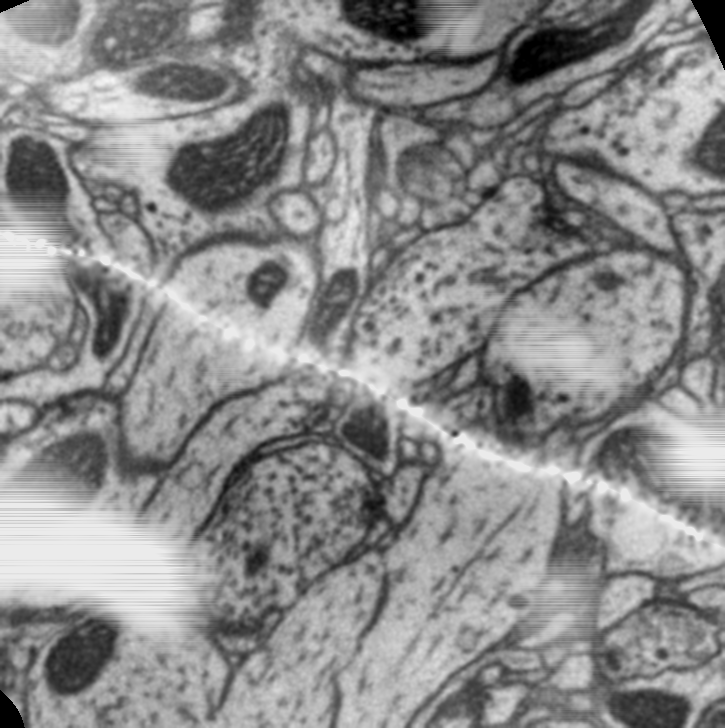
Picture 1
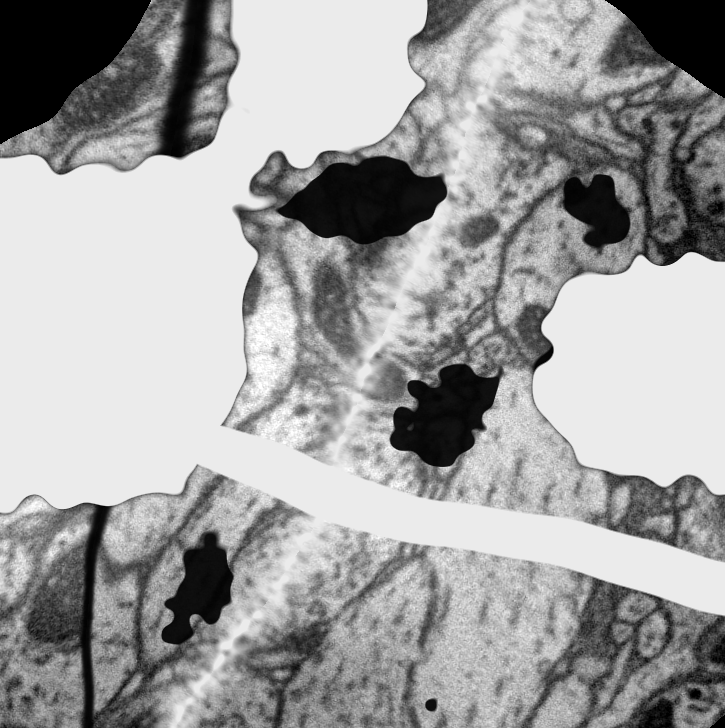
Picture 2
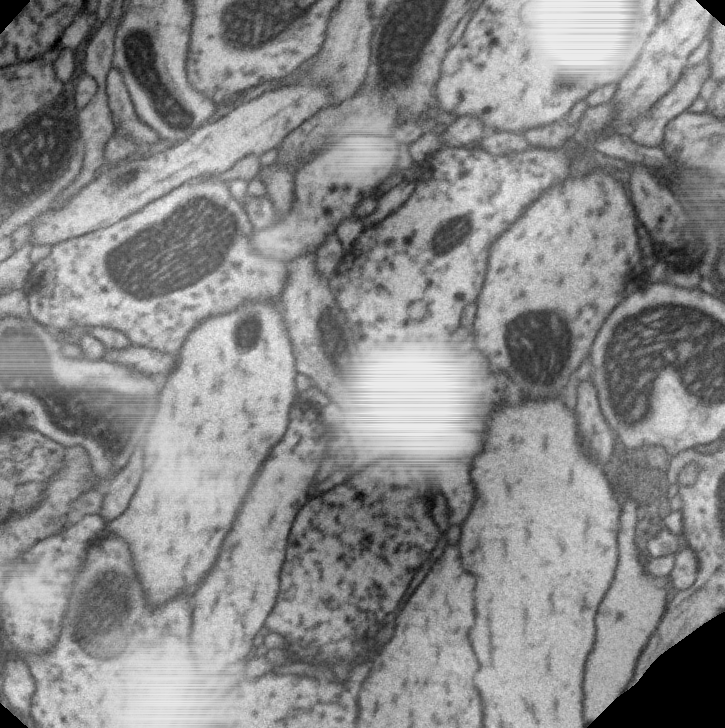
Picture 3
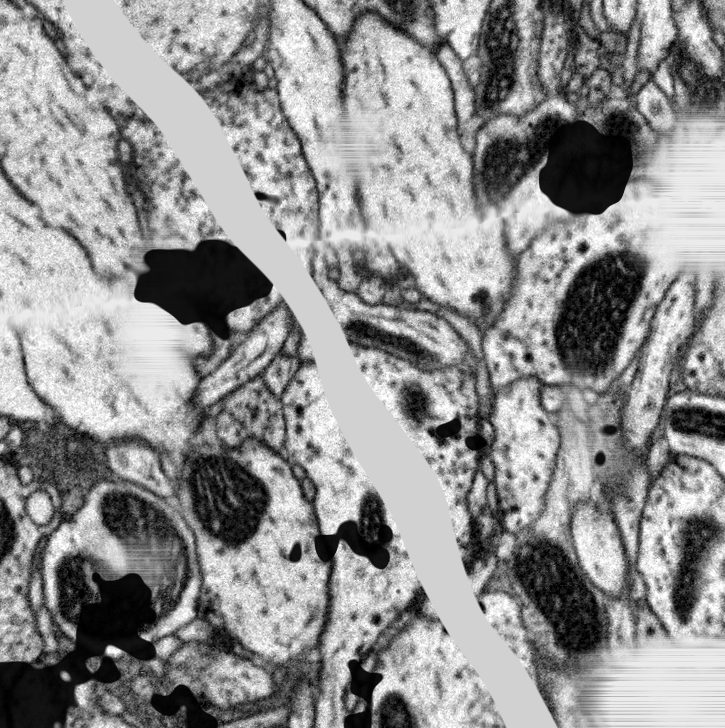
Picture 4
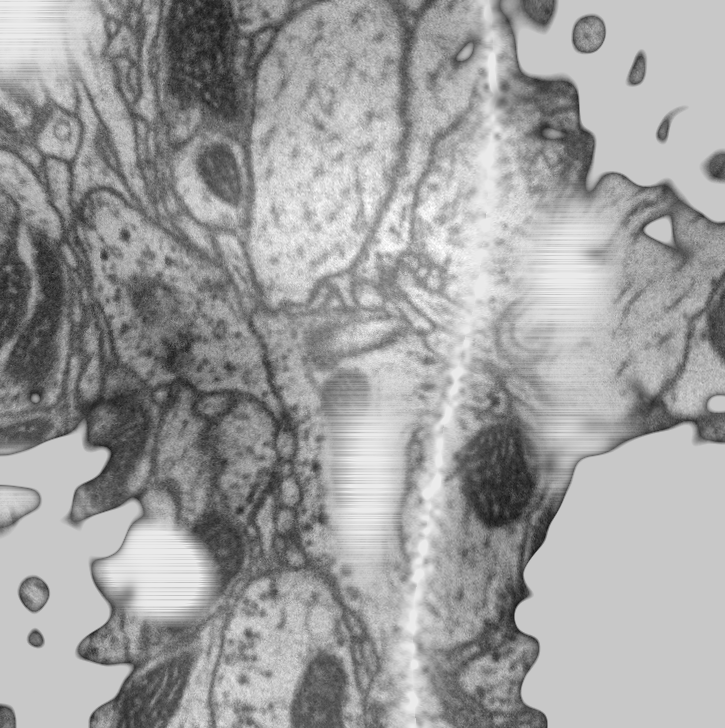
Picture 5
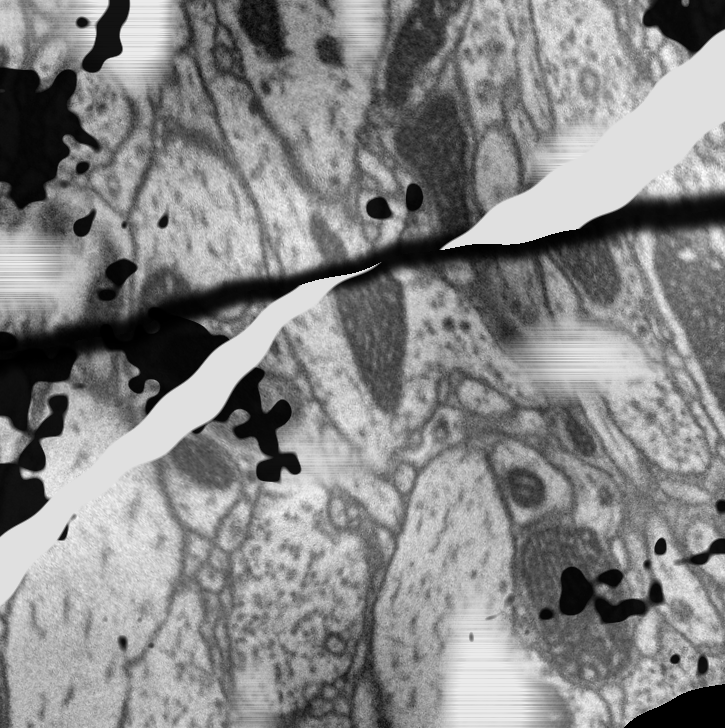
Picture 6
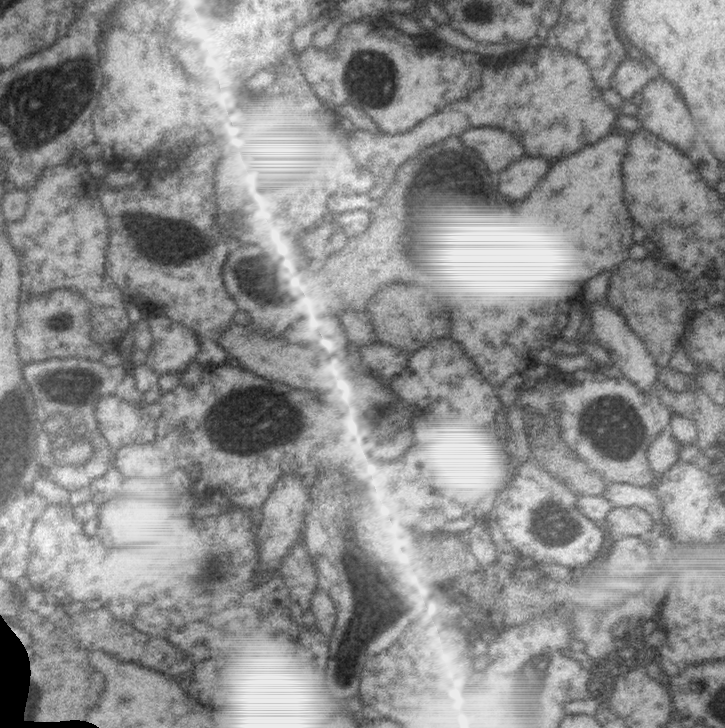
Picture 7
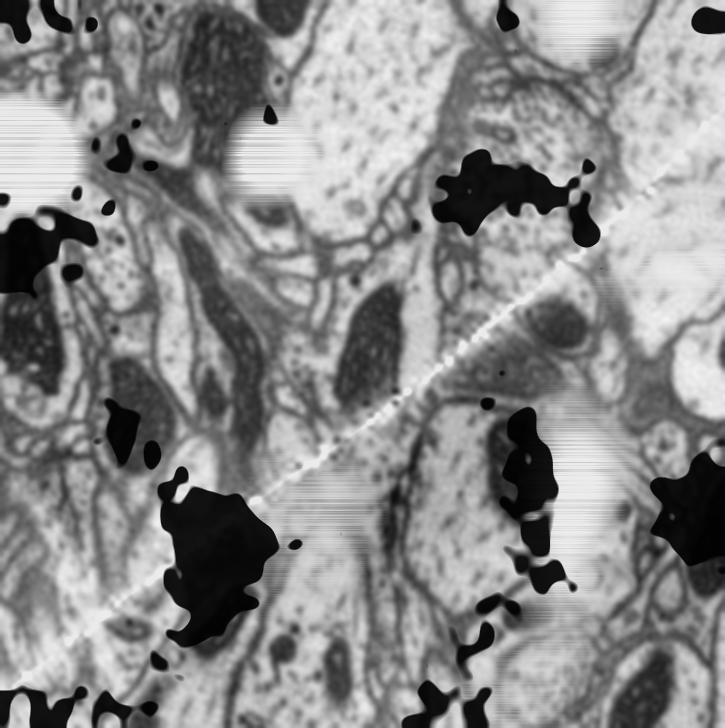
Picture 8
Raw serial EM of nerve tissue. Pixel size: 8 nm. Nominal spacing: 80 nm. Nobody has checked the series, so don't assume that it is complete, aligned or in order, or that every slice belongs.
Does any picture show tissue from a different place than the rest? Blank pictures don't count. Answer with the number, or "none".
7

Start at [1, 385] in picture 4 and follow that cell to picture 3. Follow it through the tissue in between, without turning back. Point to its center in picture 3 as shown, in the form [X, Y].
[627, 619]

